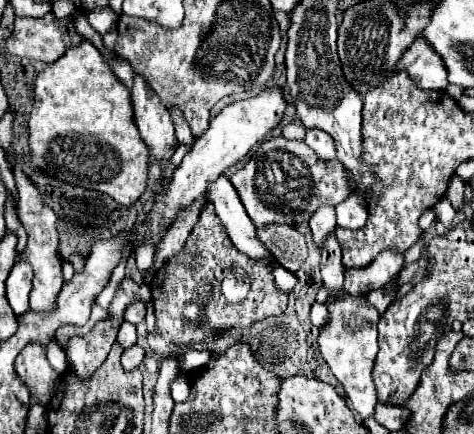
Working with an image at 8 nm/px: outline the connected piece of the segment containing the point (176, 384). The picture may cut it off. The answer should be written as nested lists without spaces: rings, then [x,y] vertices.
[[[179,372],[177,378],[171,382],[171,392],[169,394],[171,394],[173,402],[183,402],[189,396],[189,382],[187,382],[183,372]]]

